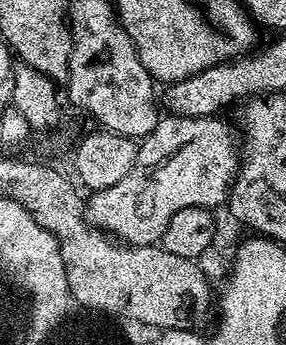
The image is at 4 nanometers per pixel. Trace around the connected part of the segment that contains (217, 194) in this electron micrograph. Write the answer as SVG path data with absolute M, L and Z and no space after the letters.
M173 114L160 118L153 133L138 144L129 173L86 200L86 218L116 240L149 247L162 240L173 213L190 207L222 208L235 179L237 147L231 144L231 131L221 120Z

